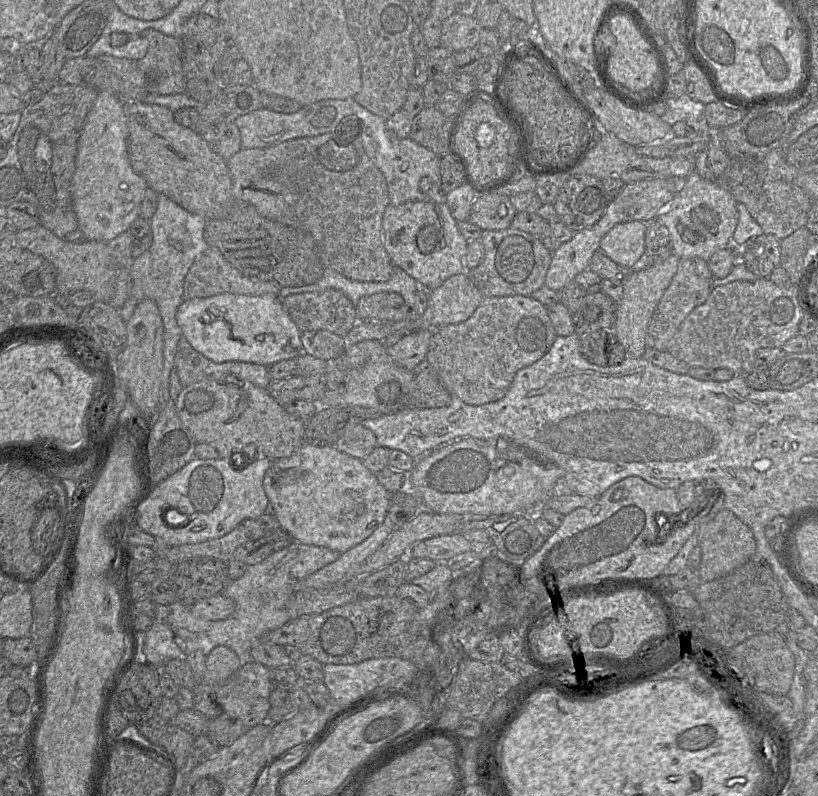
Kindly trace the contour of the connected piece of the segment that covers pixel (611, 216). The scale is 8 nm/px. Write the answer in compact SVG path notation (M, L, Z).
M655 178L625 184L592 228L602 238L619 223L655 220L672 202L680 181Z

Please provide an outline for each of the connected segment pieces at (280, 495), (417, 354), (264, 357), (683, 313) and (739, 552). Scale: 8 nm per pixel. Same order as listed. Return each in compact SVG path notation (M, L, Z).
M303 443L291 456L273 461L264 476L263 488L269 503L275 510L275 518L278 525L286 530L294 541L307 545L326 547L340 553L346 552L369 537L382 524L390 503L390 493L378 482L376 475L363 465L362 460L339 451L334 445L315 446Z
M420 329L405 334L393 345L388 345L387 351L395 364L413 371L426 359L432 330Z
M223 293L184 301L176 319L192 348L215 363L240 361L270 366L303 353L302 332L279 296Z
M679 259L676 274L650 321L646 336L647 347L658 351L668 351L682 322L696 307L708 299L712 288L711 281L701 278L696 273L693 259Z
M727 508L721 509L710 521L700 524L697 536L701 548L701 562L697 569L701 582L727 575L756 554L756 540L752 530Z

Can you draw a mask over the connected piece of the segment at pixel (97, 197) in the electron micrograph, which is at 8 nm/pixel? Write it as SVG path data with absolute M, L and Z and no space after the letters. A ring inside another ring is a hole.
M108 91L99 92L80 131L76 167L70 185L78 229L87 240L108 243L126 232L140 217L140 205L148 184L131 167L127 138L125 104Z

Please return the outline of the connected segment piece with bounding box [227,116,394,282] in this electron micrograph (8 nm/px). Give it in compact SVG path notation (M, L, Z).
M357 116L343 118L333 132L295 138L263 148L245 148L233 155L227 165L232 177L235 201L249 203L270 220L309 233L324 267L357 281L385 282L394 265L384 248L382 219L390 204L383 173L366 154Z

